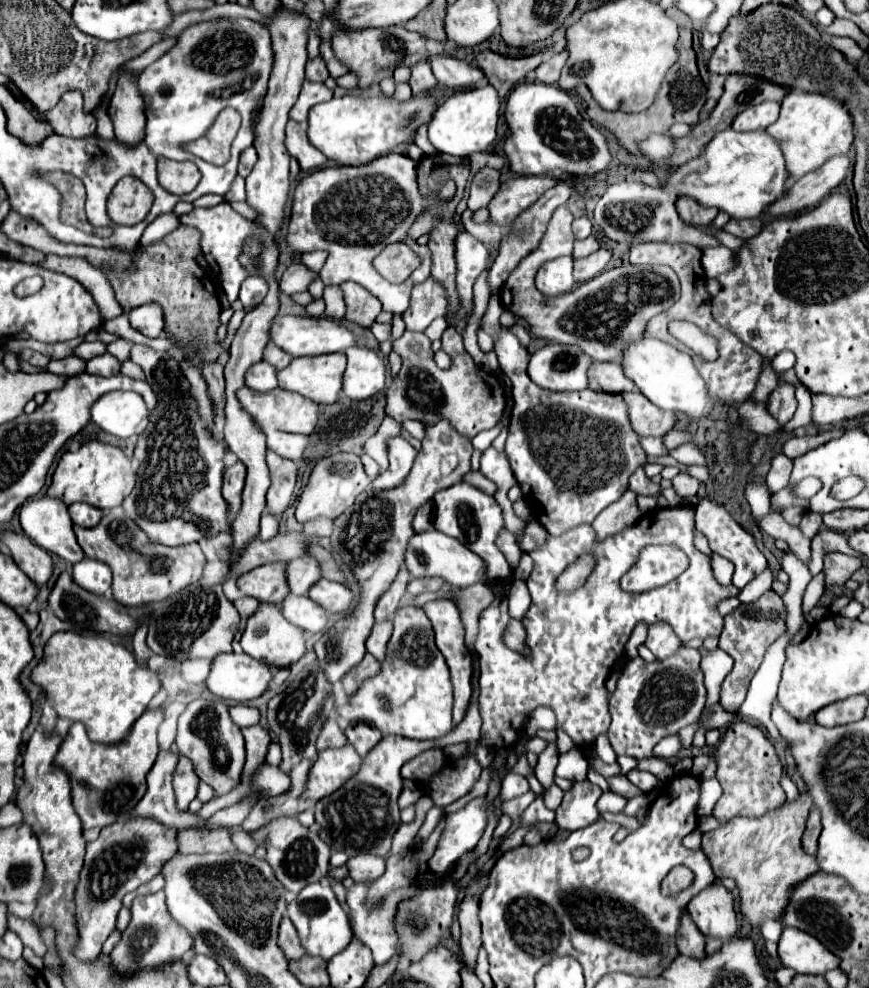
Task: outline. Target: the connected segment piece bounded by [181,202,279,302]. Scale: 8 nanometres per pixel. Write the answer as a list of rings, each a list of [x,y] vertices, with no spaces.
[[[221,202],[213,208],[195,208],[193,212],[189,214],[183,214],[181,216],[181,224],[187,224],[187,226],[195,226],[201,230],[201,250],[203,250],[203,256],[205,260],[209,262],[209,266],[213,268],[213,272],[219,276],[219,282],[229,298],[229,302],[235,302],[237,296],[239,296],[239,288],[241,288],[241,282],[249,276],[247,268],[239,262],[239,256],[243,254],[243,244],[245,240],[249,238],[255,238],[255,240],[261,240],[263,246],[265,246],[265,252],[261,252],[261,260],[259,260],[259,272],[263,272],[263,276],[269,276],[275,272],[277,268],[277,258],[279,258],[279,252],[277,252],[277,246],[273,244],[273,236],[263,228],[263,224],[259,224],[257,220],[247,220],[243,218],[241,214],[237,214],[229,202]]]

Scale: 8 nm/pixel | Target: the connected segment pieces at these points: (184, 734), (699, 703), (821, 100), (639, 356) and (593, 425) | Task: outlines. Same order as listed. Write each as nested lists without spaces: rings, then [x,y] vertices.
[[[193,700],[179,716],[177,750],[193,760],[197,776],[207,782],[217,796],[227,794],[241,778],[245,764],[245,740],[239,726],[229,716],[229,706],[221,700]]]
[[[681,646],[673,656],[649,664],[627,664],[617,680],[617,688],[609,698],[611,726],[609,740],[617,756],[651,758],[655,744],[693,724],[705,706],[705,686],[701,672],[701,652]]]
[[[791,92],[783,98],[779,118],[767,128],[767,134],[779,142],[787,162],[787,172],[791,180],[797,180],[821,168],[829,158],[849,154],[853,144],[853,122],[843,104],[835,100],[829,100],[821,94]]]
[[[643,336],[637,342],[631,342],[623,350],[621,366],[625,376],[633,380],[635,386],[641,390],[641,394],[647,396],[653,404],[665,410],[683,412],[691,420],[699,420],[711,414],[713,402],[705,394],[705,382],[701,382],[701,376],[697,376],[697,368],[693,368],[691,356],[685,352],[679,352],[671,344],[651,336]]]
[[[505,326],[499,332],[495,352],[499,356],[501,370],[513,384],[513,400],[515,400],[511,412],[509,436],[505,442],[505,454],[519,482],[523,498],[533,510],[535,520],[539,520],[539,524],[551,536],[561,536],[579,524],[591,524],[603,508],[607,508],[611,502],[623,496],[623,492],[629,488],[629,476],[639,466],[647,464],[647,456],[639,444],[639,436],[631,428],[623,396],[595,392],[589,388],[581,392],[549,392],[537,388],[527,376],[529,352]]]

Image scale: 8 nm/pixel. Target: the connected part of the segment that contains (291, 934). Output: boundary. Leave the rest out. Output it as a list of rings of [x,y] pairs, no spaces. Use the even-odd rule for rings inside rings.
[[[283,916],[281,924],[279,924],[279,940],[277,940],[281,952],[285,956],[289,956],[289,960],[299,960],[301,956],[305,956],[305,952],[301,952],[301,944],[299,944],[299,936],[297,930],[293,928],[291,920],[287,916]]]

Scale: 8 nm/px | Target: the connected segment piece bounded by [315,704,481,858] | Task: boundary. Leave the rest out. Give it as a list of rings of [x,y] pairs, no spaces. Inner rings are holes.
[[[477,704],[467,710],[465,720],[439,740],[405,740],[401,736],[385,736],[369,756],[363,758],[359,772],[351,778],[349,784],[343,784],[331,796],[325,796],[315,804],[315,820],[319,824],[319,836],[325,844],[329,844],[331,852],[345,852],[349,858],[357,854],[375,854],[387,858],[391,852],[391,838],[397,832],[401,818],[397,798],[403,790],[403,778],[399,774],[401,766],[413,756],[421,754],[429,748],[445,748],[449,744],[479,740],[481,718],[477,712]]]

